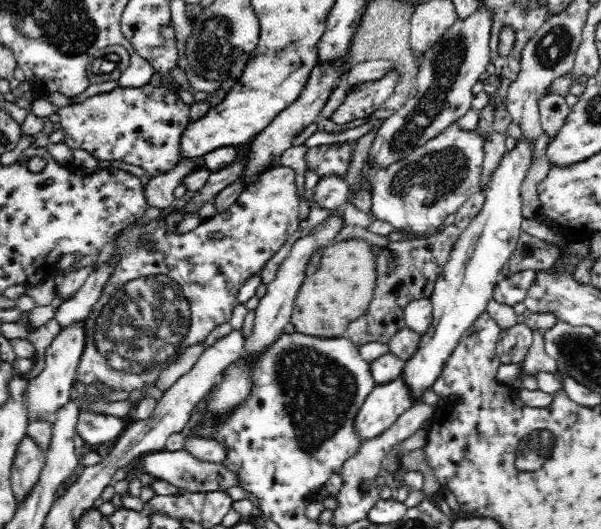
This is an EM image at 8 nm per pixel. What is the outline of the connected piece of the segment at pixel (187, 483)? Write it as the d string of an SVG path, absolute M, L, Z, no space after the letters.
M185 449L178 451L155 451L144 454L135 462L134 468L142 468L151 479L160 479L169 482L172 486L181 488L189 492L207 493L224 492L228 488L236 487L239 484L239 478L229 468L225 468L222 463L203 462L194 456L191 456Z

